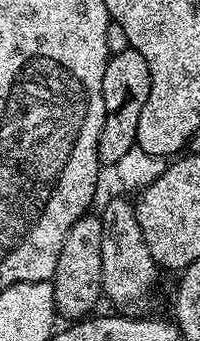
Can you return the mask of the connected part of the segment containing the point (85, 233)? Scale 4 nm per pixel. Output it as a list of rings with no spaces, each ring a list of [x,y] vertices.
[[[84,214],[73,222],[61,254],[57,258],[57,270],[53,277],[55,311],[64,321],[74,322],[84,319],[96,311],[95,303],[103,296],[101,282],[101,234],[103,222],[98,215]]]

